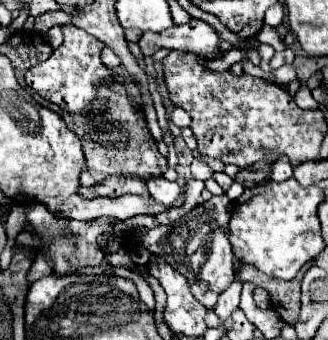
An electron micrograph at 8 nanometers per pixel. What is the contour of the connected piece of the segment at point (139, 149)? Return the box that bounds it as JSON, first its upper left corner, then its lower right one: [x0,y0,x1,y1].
[60,77,168,187]

